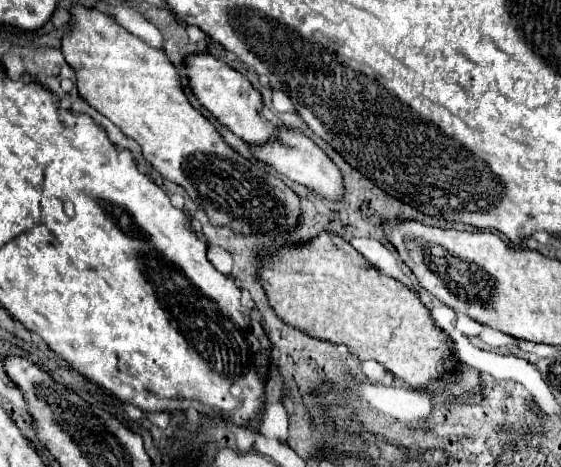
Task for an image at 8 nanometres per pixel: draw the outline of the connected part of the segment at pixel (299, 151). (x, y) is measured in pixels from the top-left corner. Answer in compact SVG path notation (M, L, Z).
M280 127L278 129L278 135L276 135L276 139L272 139L272 143L270 141L268 143L262 143L262 145L248 143L248 147L250 147L250 153L258 161L262 161L268 167L276 169L280 175L288 177L290 181L302 183L302 185L306 185L306 187L322 193L328 199L342 197L344 187L342 187L342 175L340 175L338 167L332 163L332 159L312 139L308 139L306 135L302 135L300 131Z

